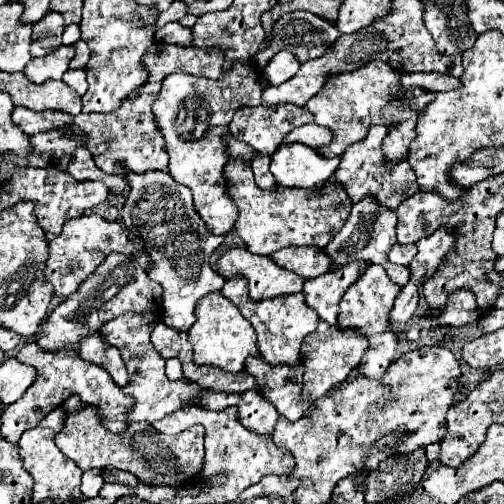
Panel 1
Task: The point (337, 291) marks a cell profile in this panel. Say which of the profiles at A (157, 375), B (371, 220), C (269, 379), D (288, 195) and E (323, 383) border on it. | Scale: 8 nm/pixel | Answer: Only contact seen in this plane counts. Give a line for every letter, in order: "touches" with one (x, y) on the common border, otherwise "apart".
A: apart
B: touches (348, 263)
C: apart
D: apart
E: touches (328, 323)

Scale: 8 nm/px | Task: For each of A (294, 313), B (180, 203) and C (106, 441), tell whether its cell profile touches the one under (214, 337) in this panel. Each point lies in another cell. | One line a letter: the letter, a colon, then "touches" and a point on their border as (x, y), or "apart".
A: touches (244, 318)
B: touches (195, 308)
C: apart

